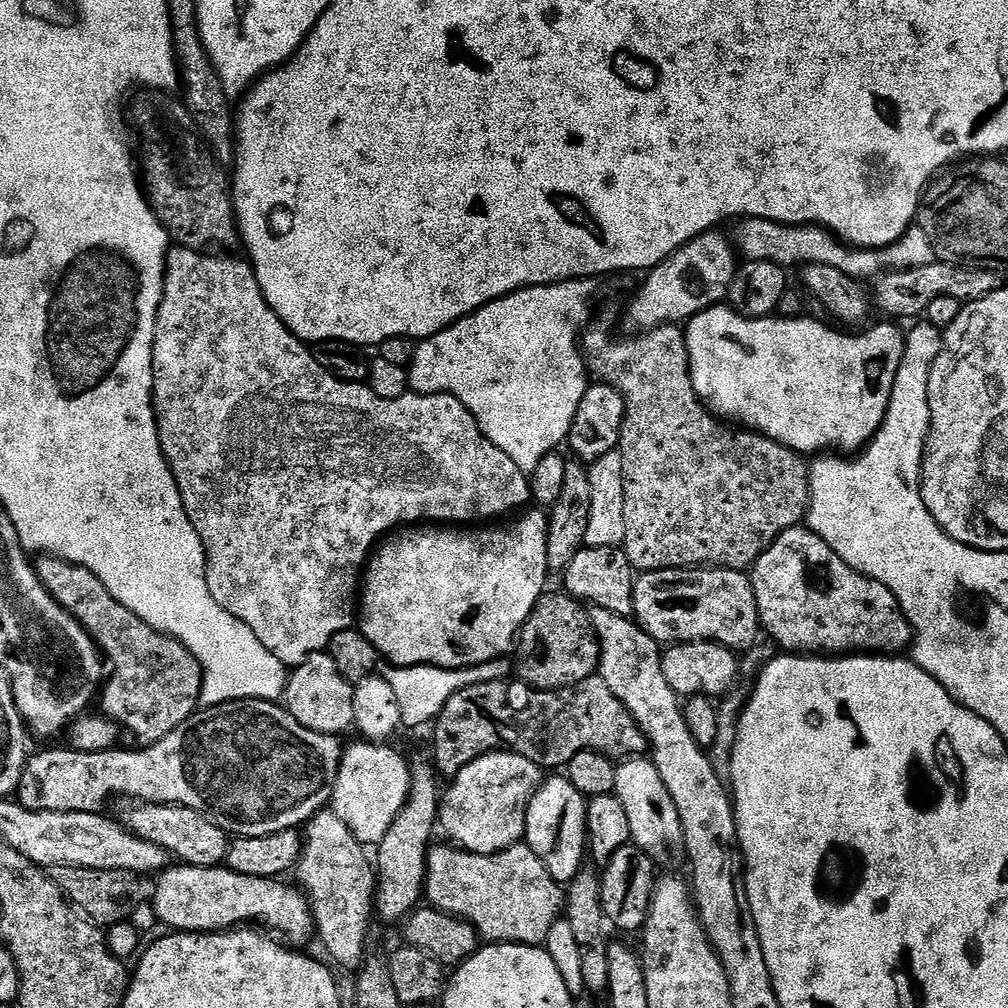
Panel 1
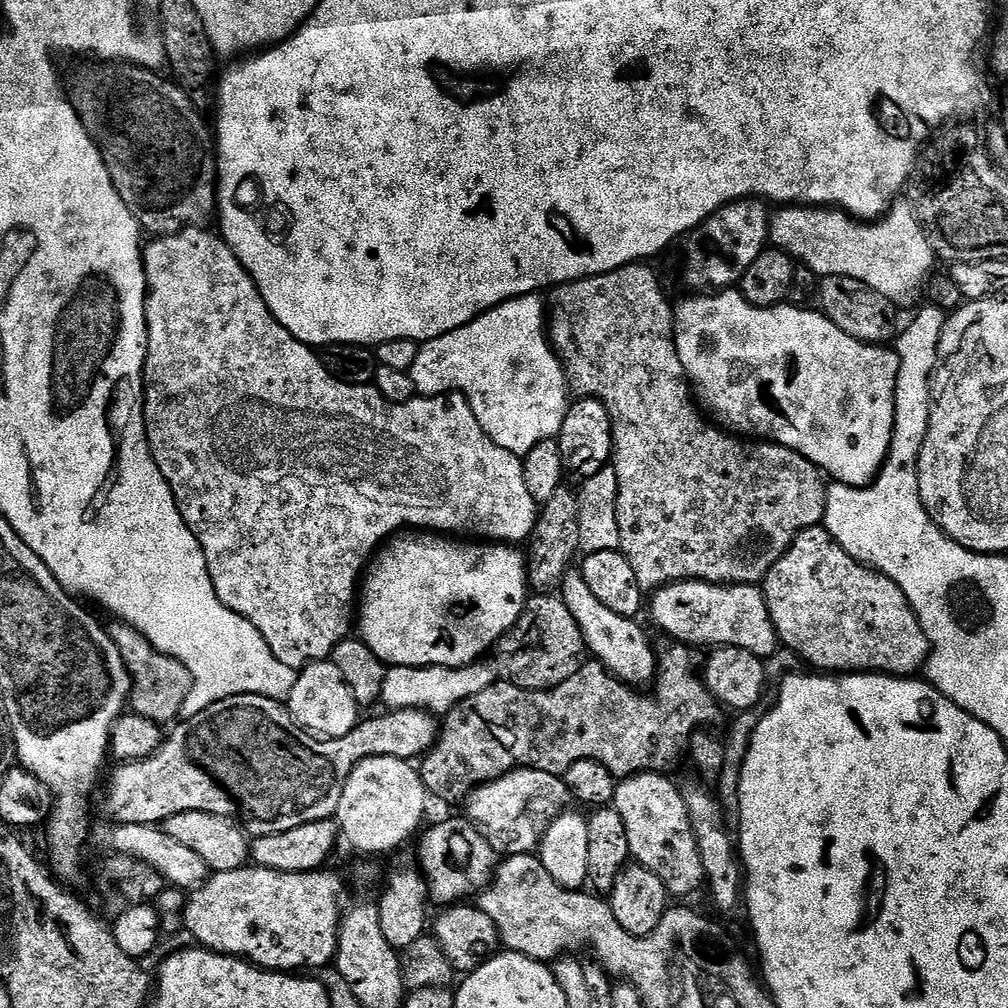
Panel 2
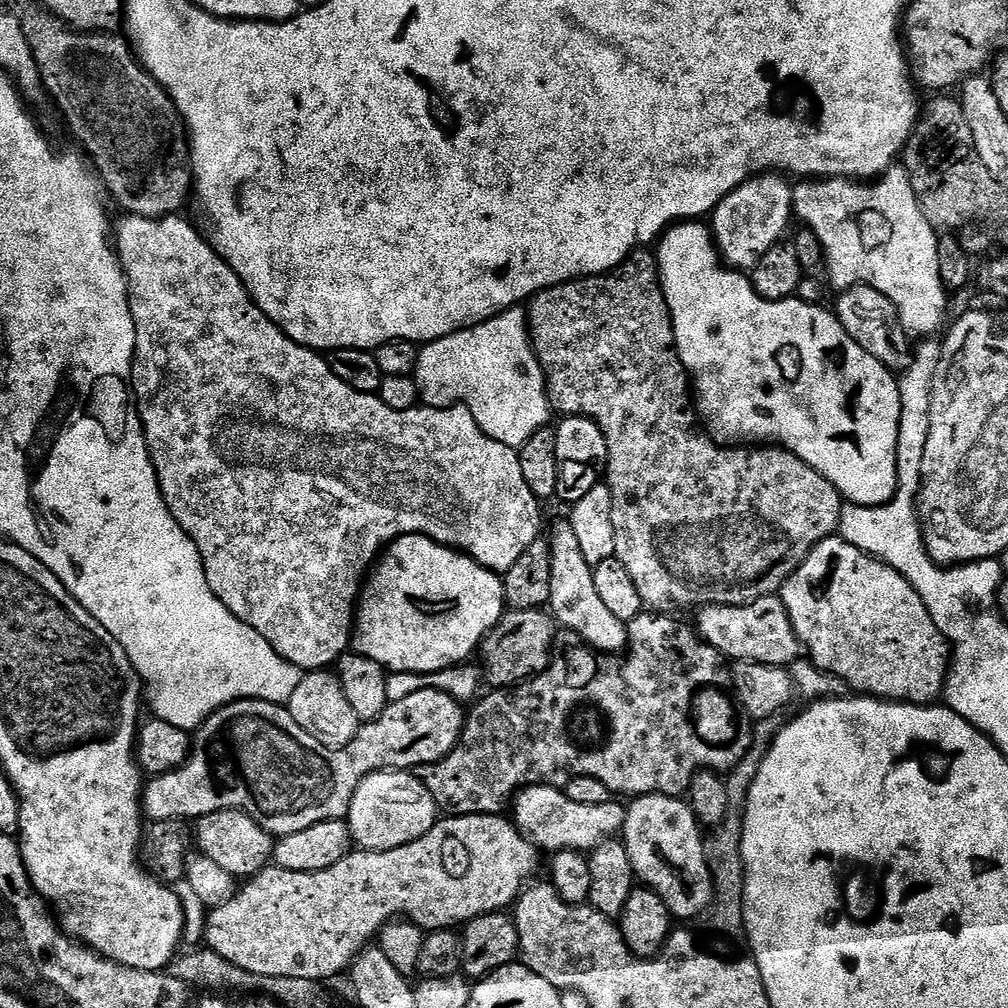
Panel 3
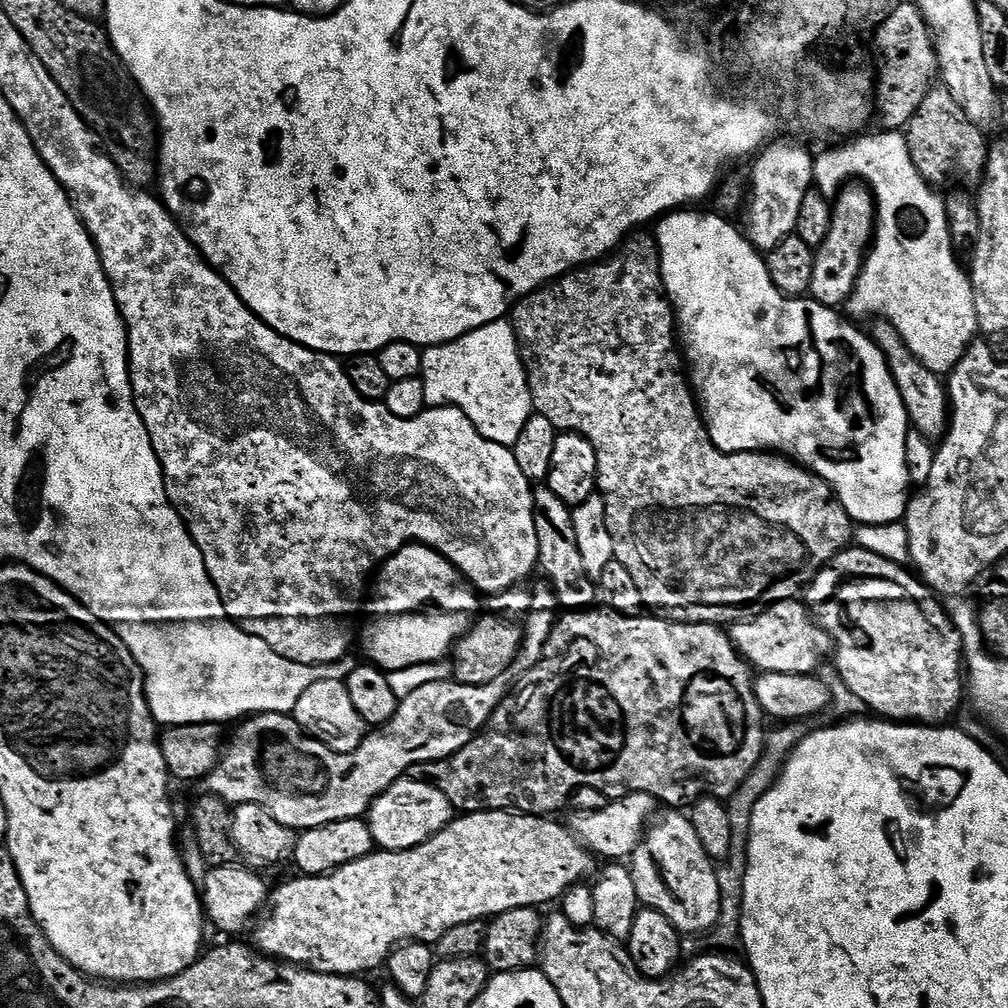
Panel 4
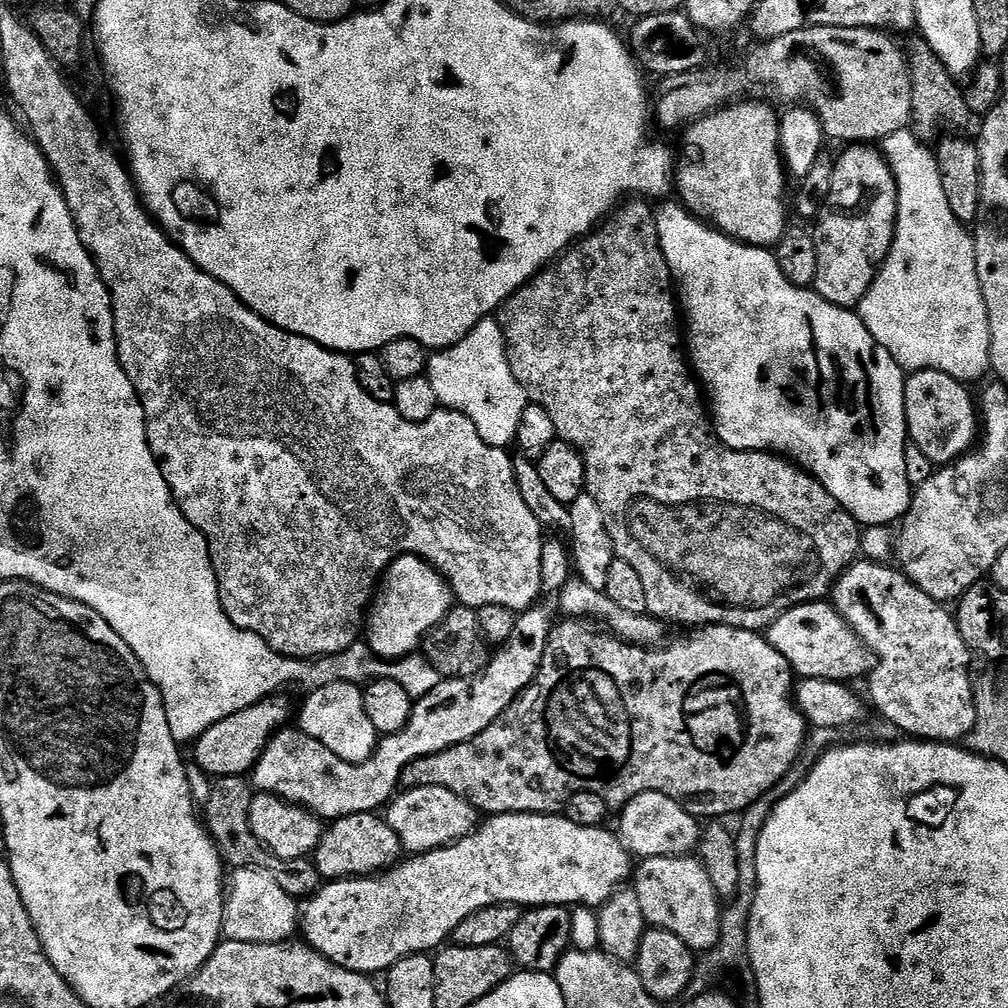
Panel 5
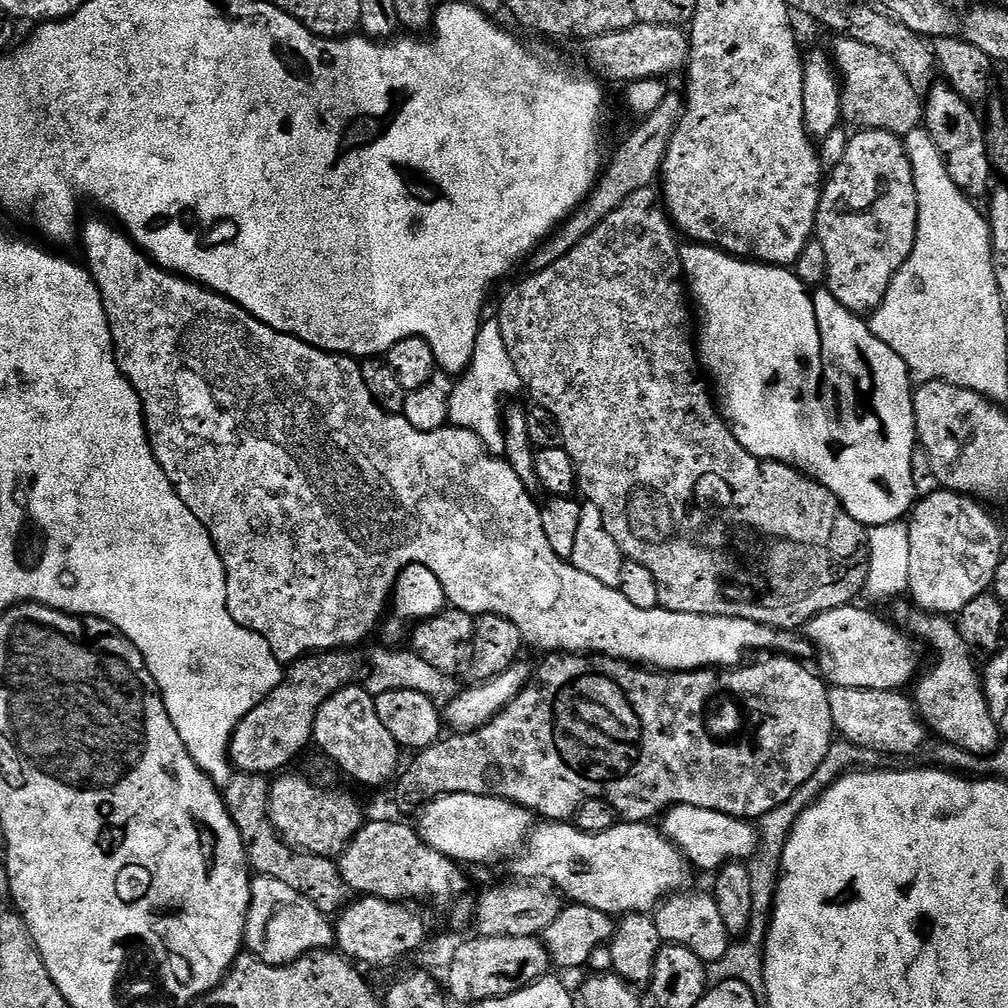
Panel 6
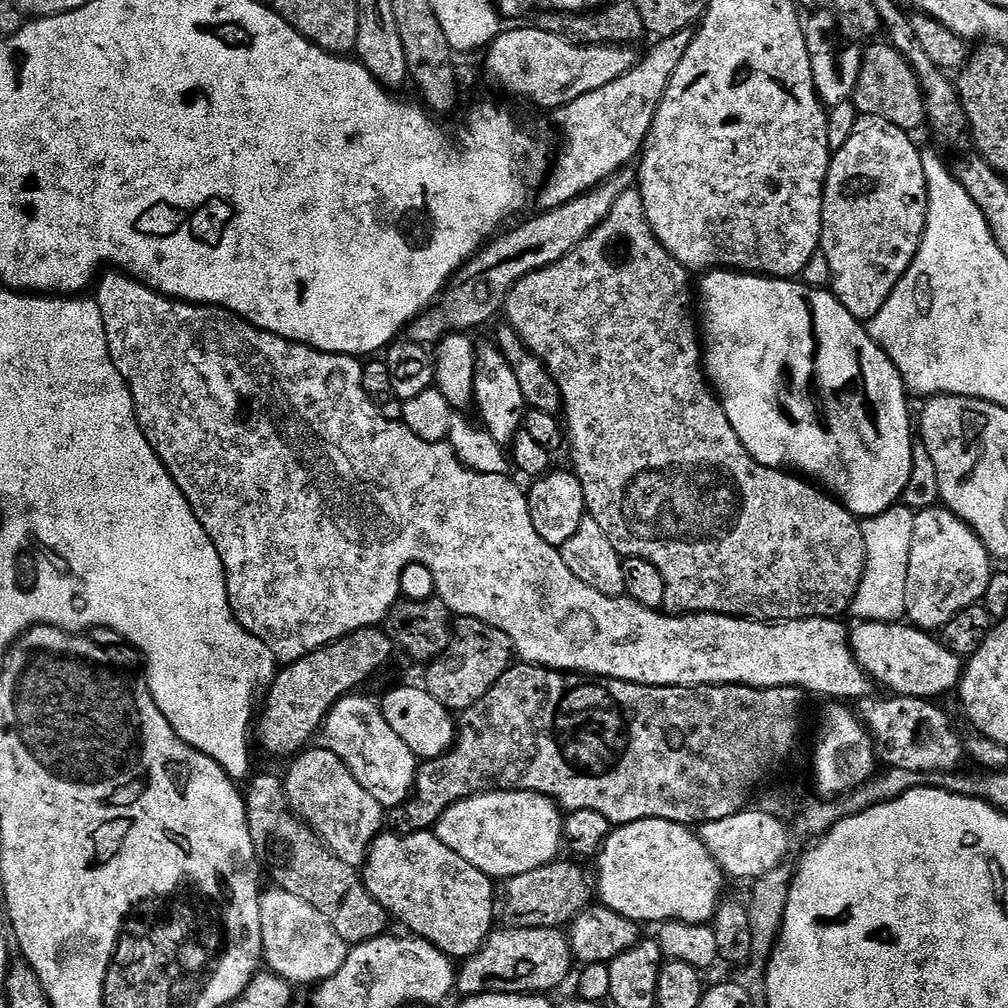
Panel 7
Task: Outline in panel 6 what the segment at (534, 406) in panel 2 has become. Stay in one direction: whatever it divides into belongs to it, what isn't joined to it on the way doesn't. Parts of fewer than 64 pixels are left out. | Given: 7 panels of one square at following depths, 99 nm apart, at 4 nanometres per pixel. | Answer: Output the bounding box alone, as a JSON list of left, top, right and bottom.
[447,323,521,454]

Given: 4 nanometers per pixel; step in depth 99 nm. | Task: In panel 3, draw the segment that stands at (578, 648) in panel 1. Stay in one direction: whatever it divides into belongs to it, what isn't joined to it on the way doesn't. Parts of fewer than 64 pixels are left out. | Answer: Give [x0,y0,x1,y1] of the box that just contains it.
[478,608,558,690]

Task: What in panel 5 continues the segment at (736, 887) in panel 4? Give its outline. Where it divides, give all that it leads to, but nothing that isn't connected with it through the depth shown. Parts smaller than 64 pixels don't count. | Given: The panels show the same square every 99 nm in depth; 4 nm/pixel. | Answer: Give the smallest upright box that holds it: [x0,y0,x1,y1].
[694,771,798,990]

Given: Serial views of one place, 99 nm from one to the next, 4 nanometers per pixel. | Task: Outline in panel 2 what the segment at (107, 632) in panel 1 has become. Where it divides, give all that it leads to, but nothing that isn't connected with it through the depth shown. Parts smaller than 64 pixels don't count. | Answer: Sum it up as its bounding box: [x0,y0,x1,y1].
[110,622,192,725]

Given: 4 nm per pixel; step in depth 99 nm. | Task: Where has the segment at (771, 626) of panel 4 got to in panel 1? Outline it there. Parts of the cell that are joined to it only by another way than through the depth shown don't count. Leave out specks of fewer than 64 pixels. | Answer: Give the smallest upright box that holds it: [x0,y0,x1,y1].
[632,568,761,650]

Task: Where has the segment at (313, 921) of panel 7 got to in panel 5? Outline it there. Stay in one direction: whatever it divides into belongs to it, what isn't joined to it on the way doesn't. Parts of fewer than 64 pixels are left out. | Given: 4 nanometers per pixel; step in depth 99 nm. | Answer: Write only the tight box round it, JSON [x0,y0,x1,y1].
[223,866,301,944]

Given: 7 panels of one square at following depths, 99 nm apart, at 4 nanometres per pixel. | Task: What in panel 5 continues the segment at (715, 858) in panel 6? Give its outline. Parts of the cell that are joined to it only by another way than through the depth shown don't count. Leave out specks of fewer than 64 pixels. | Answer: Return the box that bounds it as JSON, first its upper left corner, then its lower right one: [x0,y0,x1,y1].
[618,794,702,860]

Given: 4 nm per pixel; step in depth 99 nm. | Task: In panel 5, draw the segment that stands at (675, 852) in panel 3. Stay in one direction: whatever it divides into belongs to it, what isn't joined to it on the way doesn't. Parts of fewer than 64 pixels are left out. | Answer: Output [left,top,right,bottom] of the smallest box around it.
[634,855,722,954]

